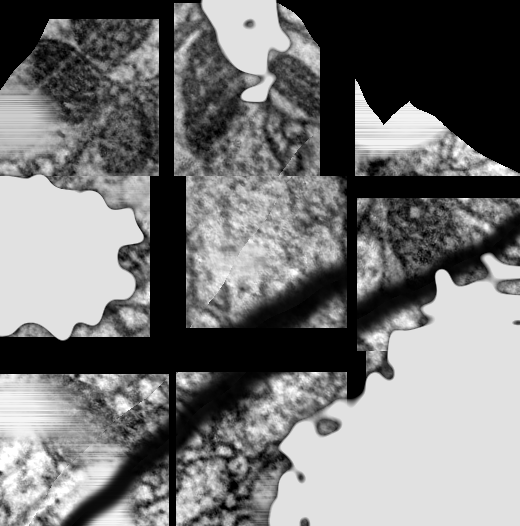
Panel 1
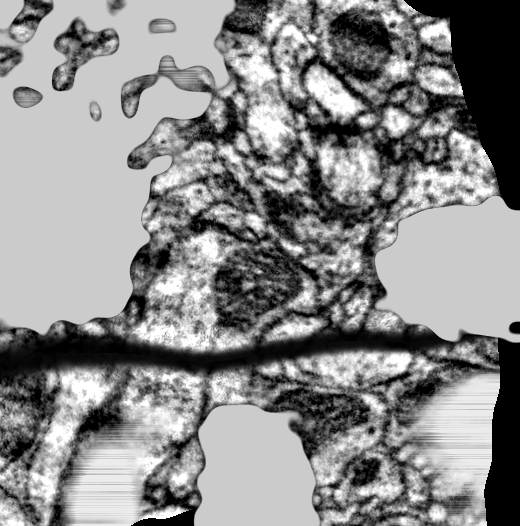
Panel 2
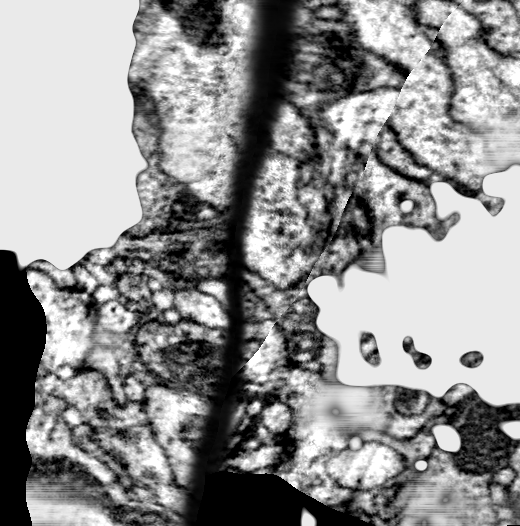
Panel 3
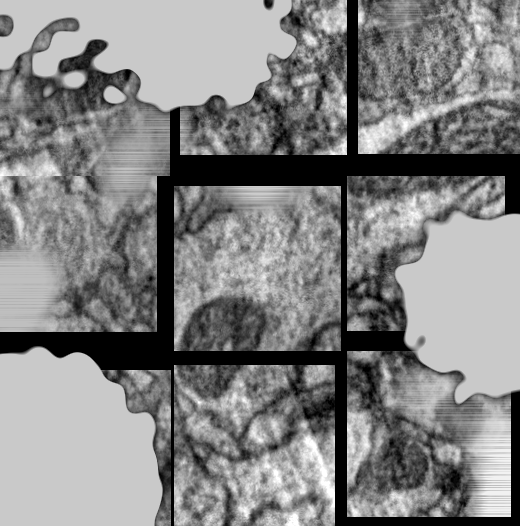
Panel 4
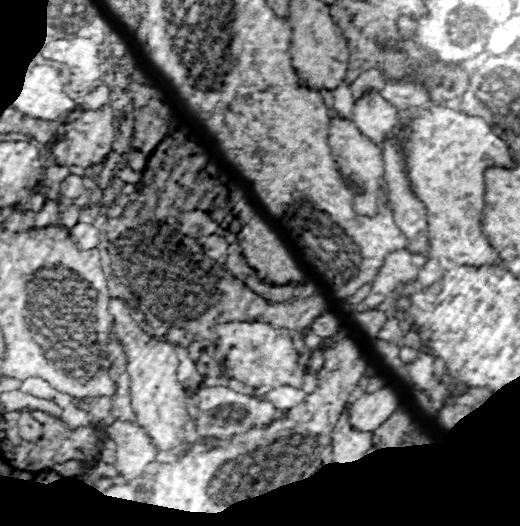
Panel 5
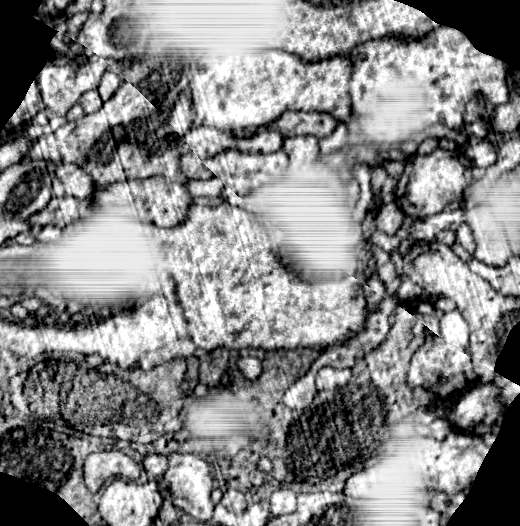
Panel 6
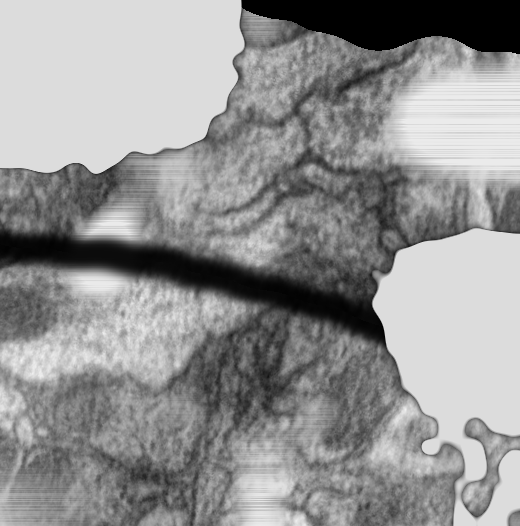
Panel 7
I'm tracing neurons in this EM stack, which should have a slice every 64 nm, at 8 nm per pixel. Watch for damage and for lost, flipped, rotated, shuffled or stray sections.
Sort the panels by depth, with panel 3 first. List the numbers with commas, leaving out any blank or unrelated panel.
3, 7, 1, 2, 6, 5, 4

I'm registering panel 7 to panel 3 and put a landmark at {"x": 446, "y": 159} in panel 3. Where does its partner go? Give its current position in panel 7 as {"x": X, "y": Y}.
{"x": 267, "y": 169}

